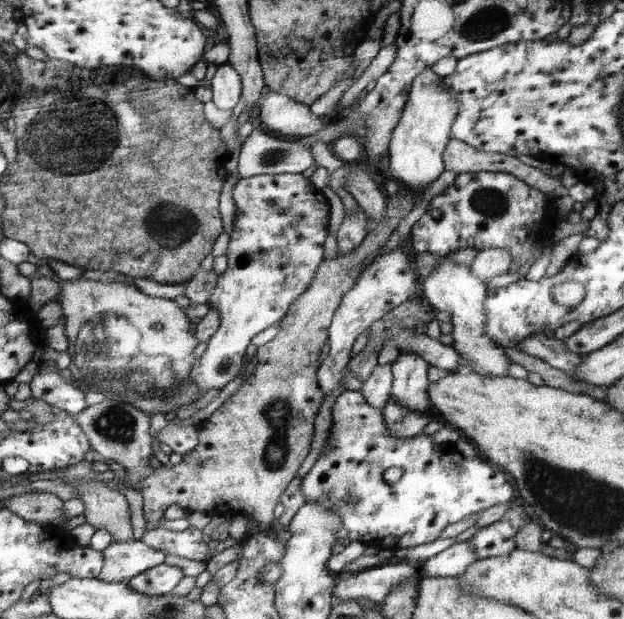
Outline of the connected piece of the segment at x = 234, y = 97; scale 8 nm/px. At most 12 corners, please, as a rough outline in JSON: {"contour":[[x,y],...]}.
{"contour":[[227,61],[211,68],[213,103],[233,109],[242,97],[240,75]]}

